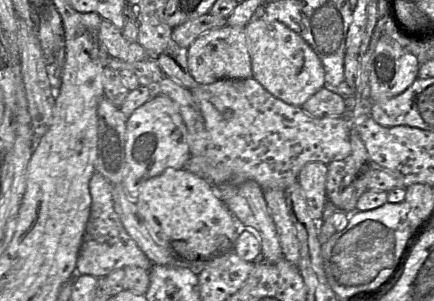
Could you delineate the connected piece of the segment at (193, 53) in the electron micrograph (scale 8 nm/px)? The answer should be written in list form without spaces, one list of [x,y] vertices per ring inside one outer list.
[[[225,25],[200,35],[188,48],[188,68],[197,84],[210,84],[219,79],[245,79],[252,76],[245,28]]]

